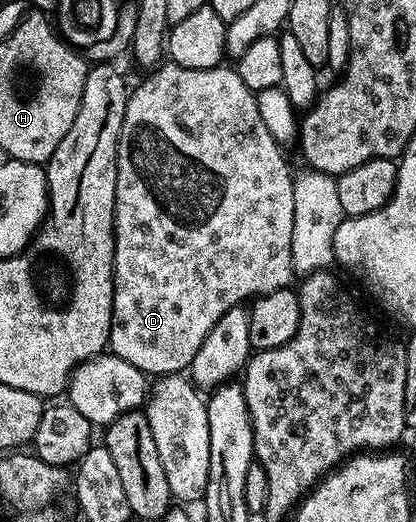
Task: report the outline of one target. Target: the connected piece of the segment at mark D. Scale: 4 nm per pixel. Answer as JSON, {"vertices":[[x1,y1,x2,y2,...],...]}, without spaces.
{"vertices":[[172,62,162,63,146,75,149,77,137,89,134,87,130,91,129,101,123,114,121,137,117,140,117,181,115,182,115,206,113,207,113,237,115,238,115,250,113,251,113,317,111,318,111,330,109,331,107,348,112,355,131,362,131,366,135,366,140,372,146,373,153,378,184,373,192,365,195,354,199,354,199,346,203,346,203,338,207,338,207,334,211,334,211,326,215,326,215,322,219,322,219,318,223,318,223,314,227,314,227,310,242,305,250,298,266,296,268,292,290,287,294,283,292,280,295,279,293,263,291,262,291,230,295,226,295,194,293,193,295,176,294,173,289,173,289,164,285,161,284,154,281,153,284,152,282,145,278,144,275,138,271,136,270,131,267,130,259,116,259,106,257,105,255,93,247,86,243,86,243,78,239,78,236,67,225,67,218,66,207,70,191,70,187,66,179,66]]}

